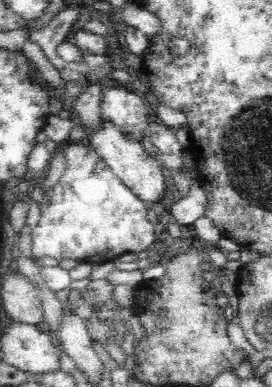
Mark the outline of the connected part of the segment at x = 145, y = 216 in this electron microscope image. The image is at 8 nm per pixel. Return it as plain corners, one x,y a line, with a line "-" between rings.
69,141
63,147
65,172
59,182
49,188
39,201
39,223
31,231
32,253
35,259
49,256
55,260
76,260
91,264
105,264
122,254
135,252
144,255
153,242
163,238
160,226
149,220
148,202
135,195
129,187
104,164
103,159
84,141

